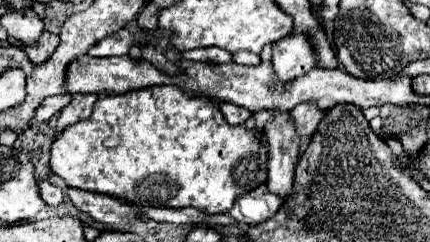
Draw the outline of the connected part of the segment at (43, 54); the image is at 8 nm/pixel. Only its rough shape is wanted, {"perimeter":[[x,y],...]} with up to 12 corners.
{"perimeter":[[43,32],[23,50],[33,64],[43,64],[59,46],[59,36]]}

